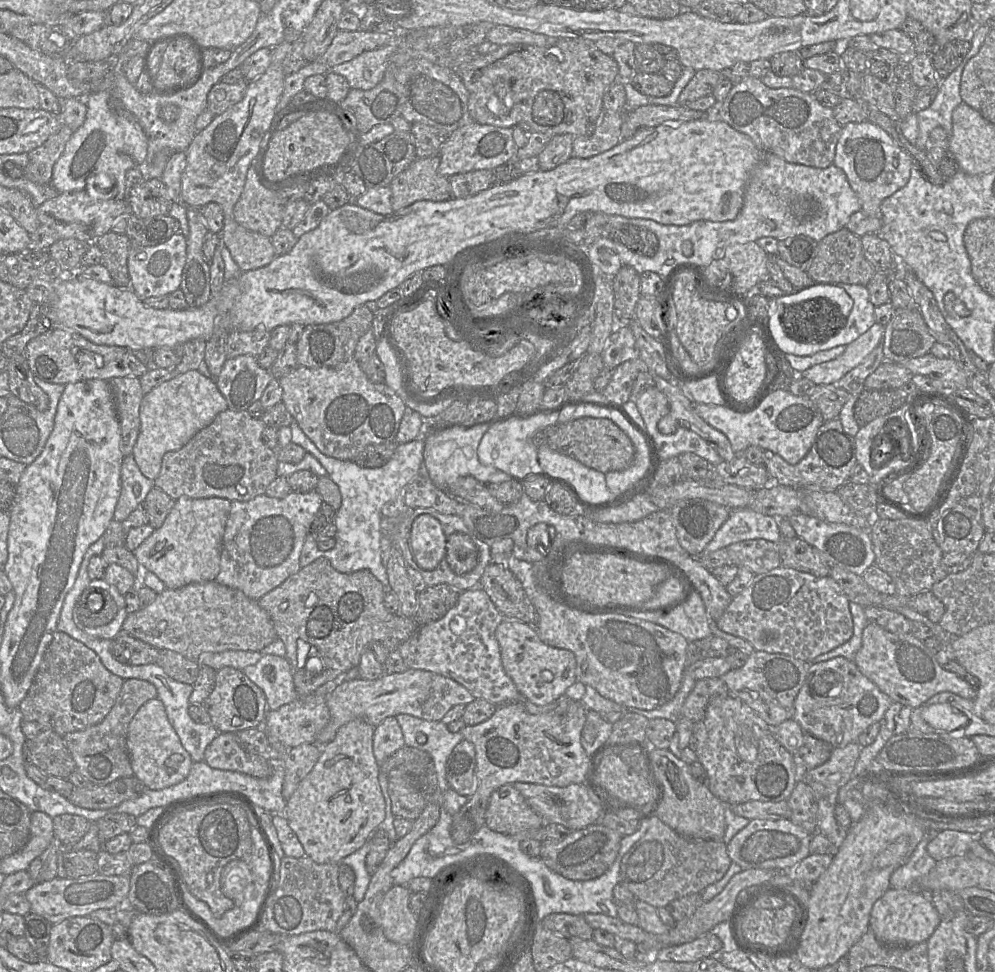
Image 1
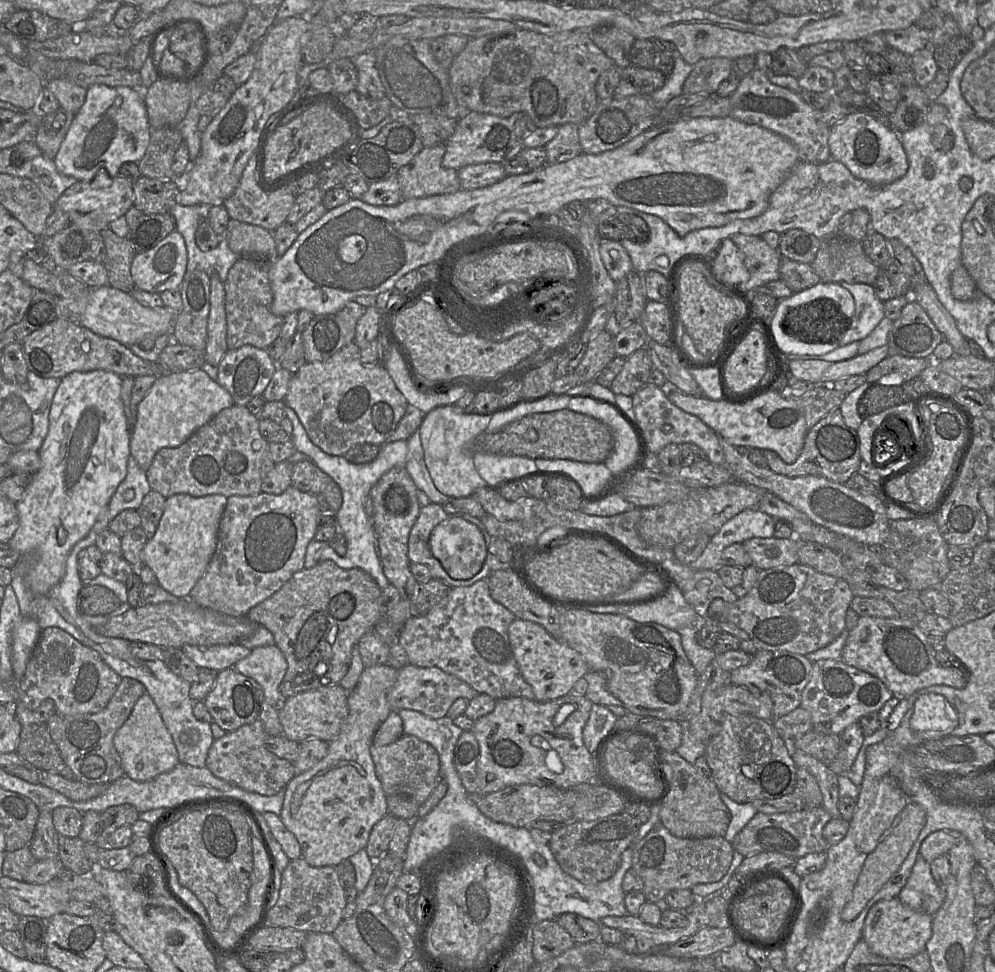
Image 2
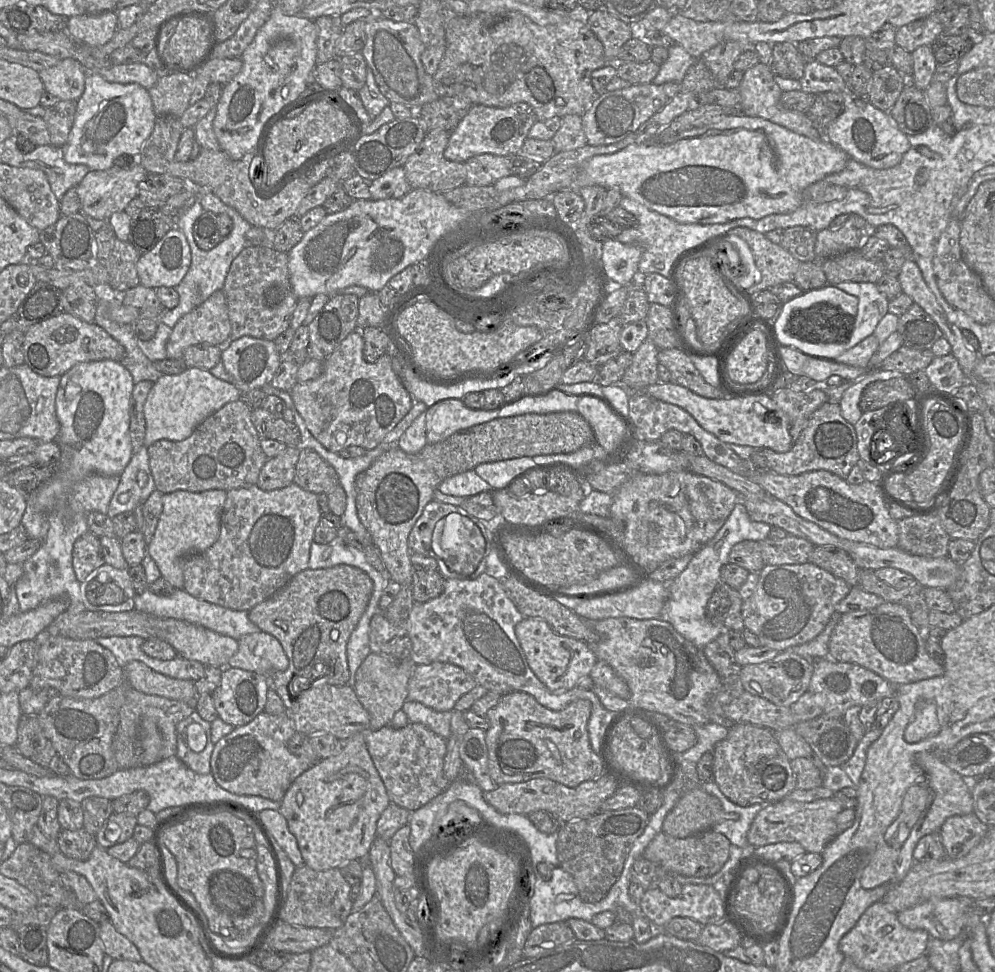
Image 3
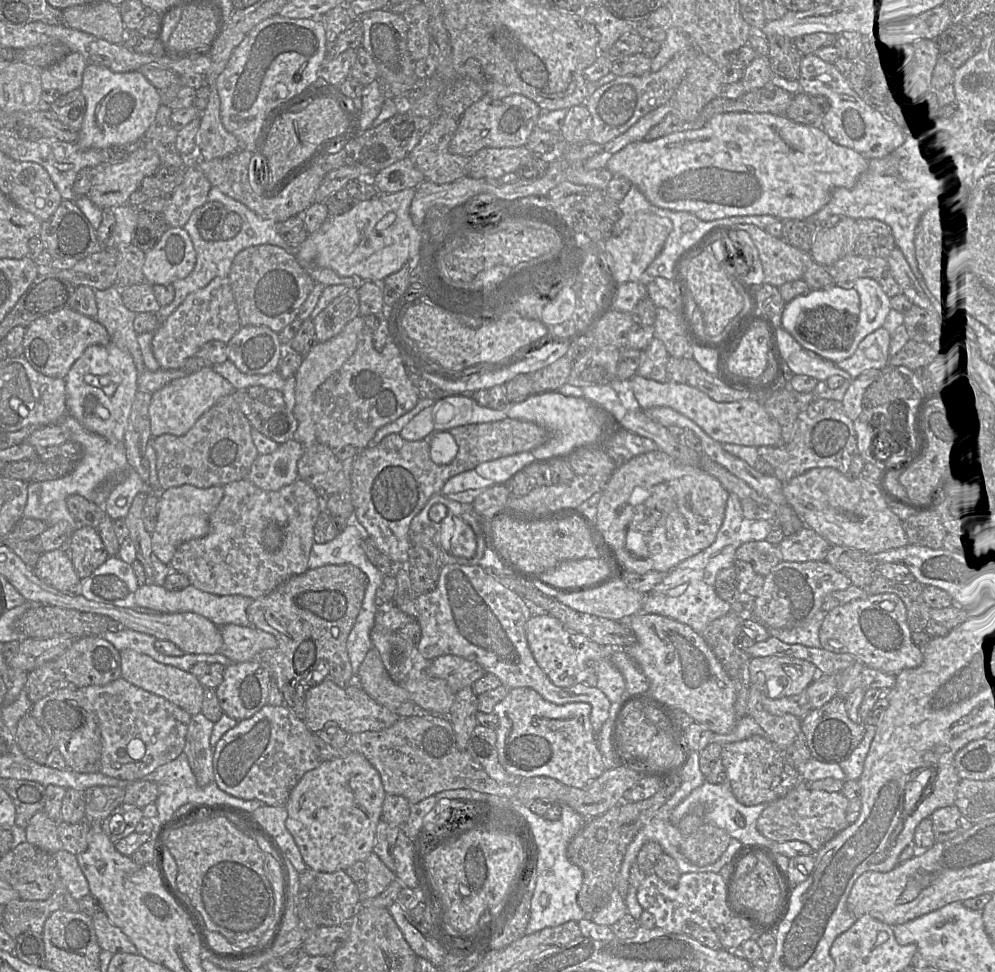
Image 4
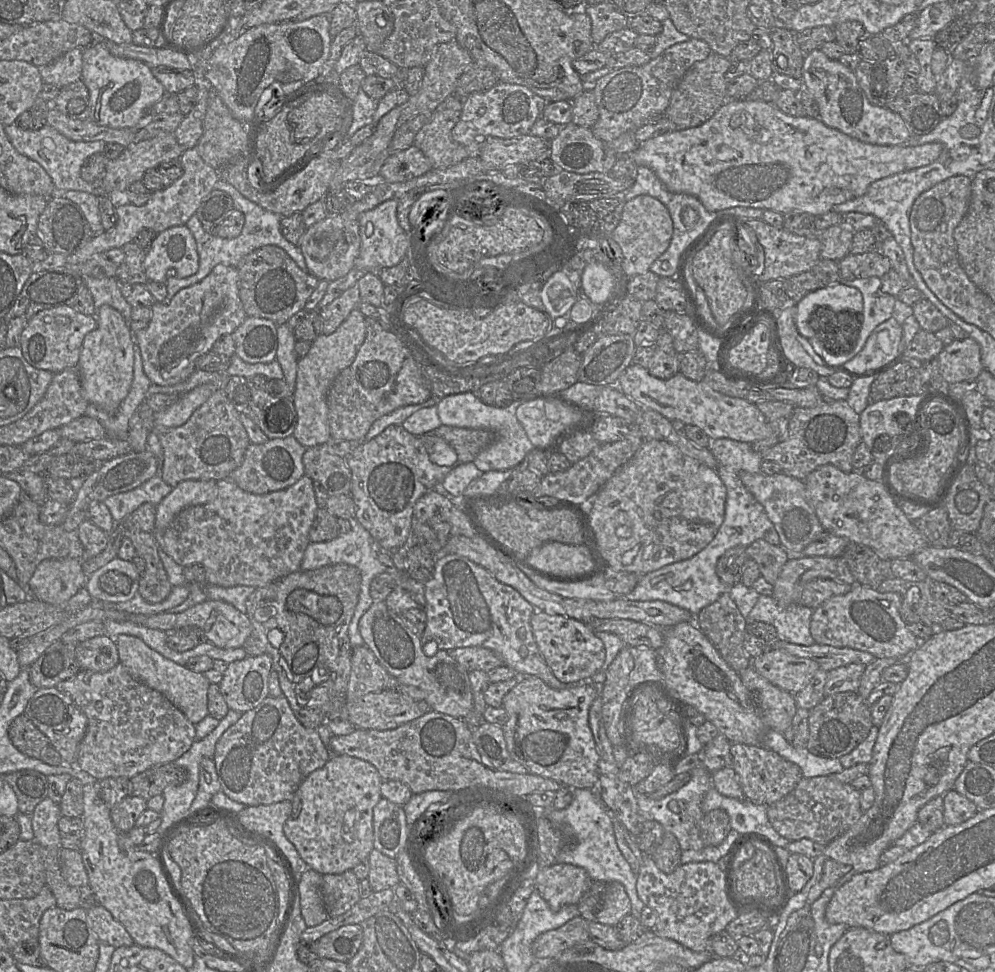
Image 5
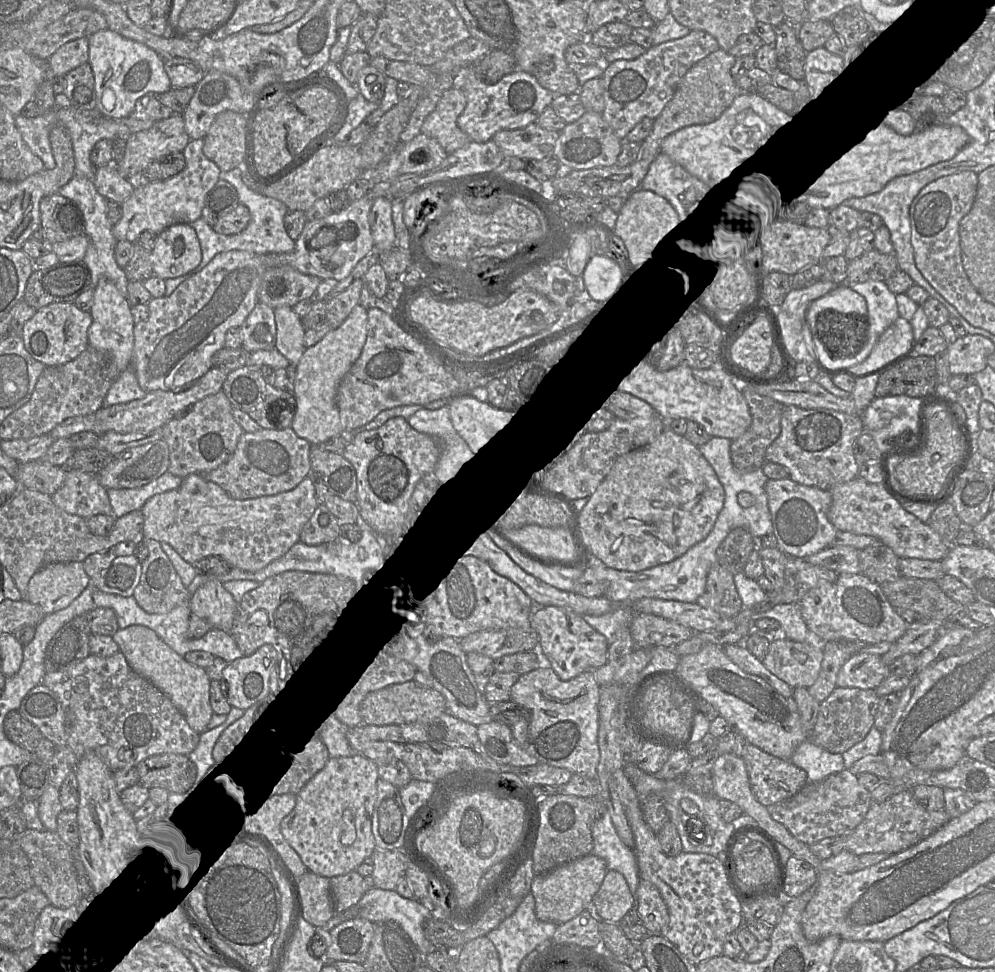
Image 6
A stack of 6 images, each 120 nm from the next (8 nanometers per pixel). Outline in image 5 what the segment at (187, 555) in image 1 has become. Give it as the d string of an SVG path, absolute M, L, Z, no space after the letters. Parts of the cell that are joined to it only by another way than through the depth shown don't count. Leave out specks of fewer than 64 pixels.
M185 480L156 506L155 530L163 532L185 508L213 501L218 493L217 481Z

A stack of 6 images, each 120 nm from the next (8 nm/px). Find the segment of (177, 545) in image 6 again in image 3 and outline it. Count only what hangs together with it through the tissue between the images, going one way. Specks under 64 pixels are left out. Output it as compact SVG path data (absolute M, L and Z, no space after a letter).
M294 482L272 491L261 490L257 485L227 491L217 541L202 553L181 559L184 590L212 604L249 611L283 588L296 574L309 568L310 548L321 517L317 494L302 489Z

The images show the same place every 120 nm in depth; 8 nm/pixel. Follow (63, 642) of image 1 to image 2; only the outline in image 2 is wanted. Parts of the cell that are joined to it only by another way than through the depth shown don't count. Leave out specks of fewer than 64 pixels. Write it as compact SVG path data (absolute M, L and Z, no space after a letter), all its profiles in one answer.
M58 627L42 629L23 677L16 681L16 701L21 701L28 709L35 710L46 699L55 703L56 713L64 716L94 714L103 710L122 677L112 670L98 652L83 645L72 635Z

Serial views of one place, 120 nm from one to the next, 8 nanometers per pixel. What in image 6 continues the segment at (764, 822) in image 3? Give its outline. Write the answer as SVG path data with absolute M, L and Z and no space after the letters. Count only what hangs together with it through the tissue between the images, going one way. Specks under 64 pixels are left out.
M851 770L832 774L818 782L809 782L796 794L768 807L771 817L797 840L811 846L856 828L872 805L871 791L860 784Z

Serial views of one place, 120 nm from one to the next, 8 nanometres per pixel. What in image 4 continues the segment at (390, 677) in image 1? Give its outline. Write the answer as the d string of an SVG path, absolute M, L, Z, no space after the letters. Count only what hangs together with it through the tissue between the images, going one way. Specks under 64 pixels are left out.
M456 655L439 656L429 666L429 675L445 680L455 694L485 674L479 664Z

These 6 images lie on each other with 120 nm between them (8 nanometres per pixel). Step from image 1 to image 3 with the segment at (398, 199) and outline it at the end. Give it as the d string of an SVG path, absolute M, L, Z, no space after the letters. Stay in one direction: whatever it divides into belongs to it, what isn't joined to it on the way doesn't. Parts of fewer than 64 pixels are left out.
M429 131L417 150L403 165L408 183L412 189L446 192L465 184L464 163L447 160L444 150L450 132Z

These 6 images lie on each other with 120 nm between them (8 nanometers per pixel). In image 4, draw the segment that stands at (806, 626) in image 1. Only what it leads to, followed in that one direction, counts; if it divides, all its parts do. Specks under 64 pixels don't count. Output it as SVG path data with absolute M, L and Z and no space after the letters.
M781 561L764 577L759 595L752 599L754 619L767 628L792 629L809 622L821 610L825 597L851 585L850 579L824 561Z

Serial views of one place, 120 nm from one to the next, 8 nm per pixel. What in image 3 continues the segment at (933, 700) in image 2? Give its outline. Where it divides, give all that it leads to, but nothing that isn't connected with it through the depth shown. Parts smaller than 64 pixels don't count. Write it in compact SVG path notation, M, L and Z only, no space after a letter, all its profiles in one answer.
M925 700L917 703L914 719L905 729L905 740L909 743L916 743L936 735L939 731L940 723L934 701Z

